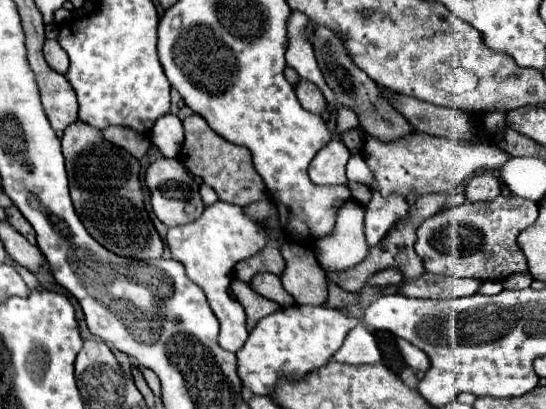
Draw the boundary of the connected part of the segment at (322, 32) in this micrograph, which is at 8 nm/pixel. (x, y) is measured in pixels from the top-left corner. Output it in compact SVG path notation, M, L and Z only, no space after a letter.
M323 25L313 27L313 35L315 35L315 57L319 63L319 69L327 81L327 85L335 91L337 101L341 105L351 107L357 115L359 115L359 123L365 129L367 135L379 137L381 141L395 141L399 137L409 135L413 129L407 123L407 119L403 119L403 115L399 115L399 111L395 111L379 93L379 85L367 77L367 73L363 73L357 65L353 65L351 57L347 55L343 41L337 39L337 35Z

